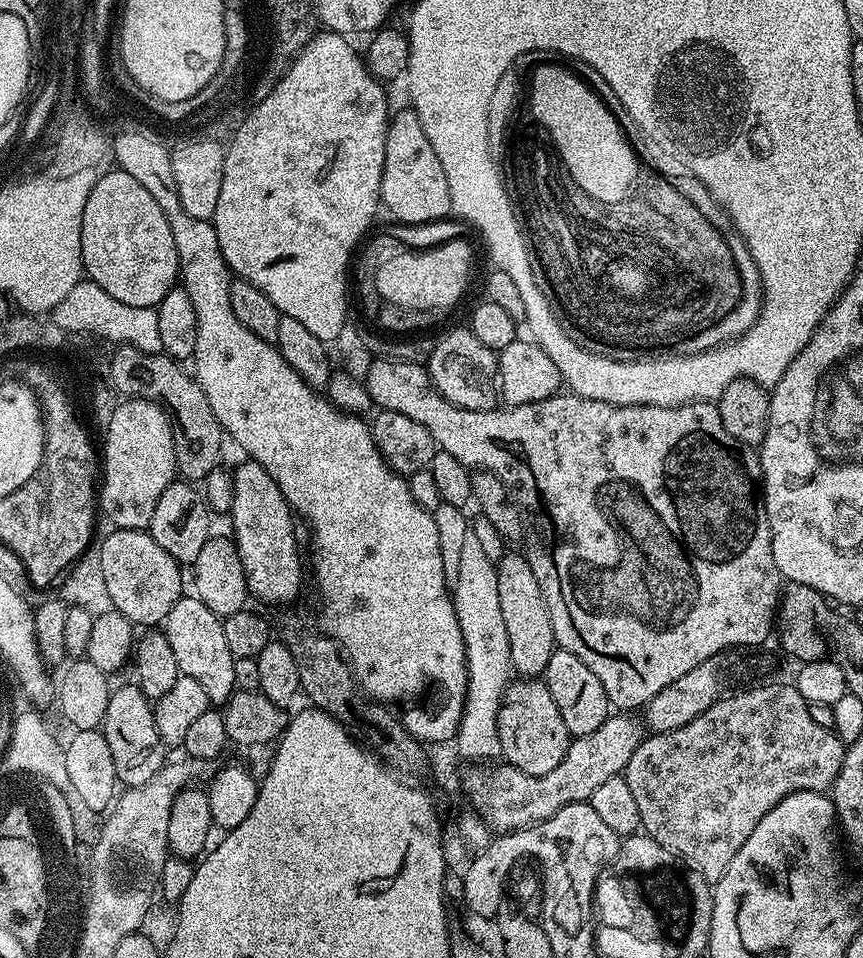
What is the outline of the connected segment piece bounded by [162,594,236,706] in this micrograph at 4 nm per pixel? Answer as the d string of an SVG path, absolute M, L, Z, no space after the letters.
M184 594L164 619L162 631L170 642L170 650L174 650L174 662L178 662L181 676L194 678L194 682L206 690L213 705L224 705L232 696L236 683L234 658L230 646L226 646L226 634L222 634L221 617L215 616L195 595Z

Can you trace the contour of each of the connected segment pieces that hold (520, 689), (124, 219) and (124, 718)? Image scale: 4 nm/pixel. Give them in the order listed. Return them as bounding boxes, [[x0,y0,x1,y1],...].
[[498,678,570,776],[80,170,180,308],[102,682,166,788]]

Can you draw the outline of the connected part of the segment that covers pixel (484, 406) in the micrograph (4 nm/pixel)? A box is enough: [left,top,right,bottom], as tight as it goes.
[426,326,498,412]

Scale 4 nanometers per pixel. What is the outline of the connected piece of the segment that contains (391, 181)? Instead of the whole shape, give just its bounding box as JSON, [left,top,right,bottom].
[380,106,452,224]

